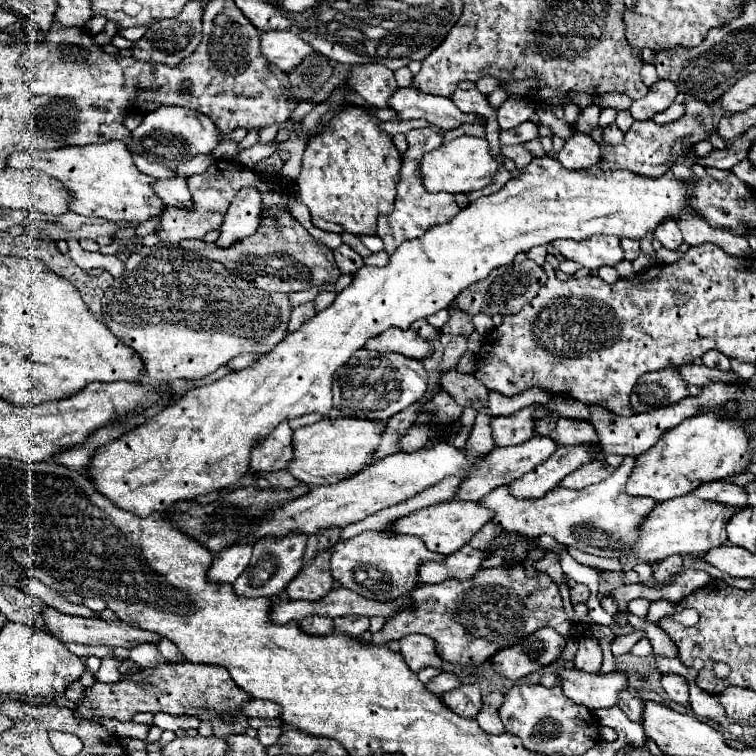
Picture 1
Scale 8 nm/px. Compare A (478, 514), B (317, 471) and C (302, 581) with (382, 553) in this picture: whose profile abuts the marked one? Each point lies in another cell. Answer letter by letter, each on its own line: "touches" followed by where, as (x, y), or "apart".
A: touches (423, 542)
B: apart
C: touches (330, 565)

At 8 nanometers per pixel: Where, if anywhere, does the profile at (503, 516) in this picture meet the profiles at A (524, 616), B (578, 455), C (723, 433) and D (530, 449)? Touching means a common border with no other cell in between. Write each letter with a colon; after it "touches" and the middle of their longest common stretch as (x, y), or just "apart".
A: apart
B: touches (528, 498)
C: touches (628, 494)
D: touches (491, 491)

